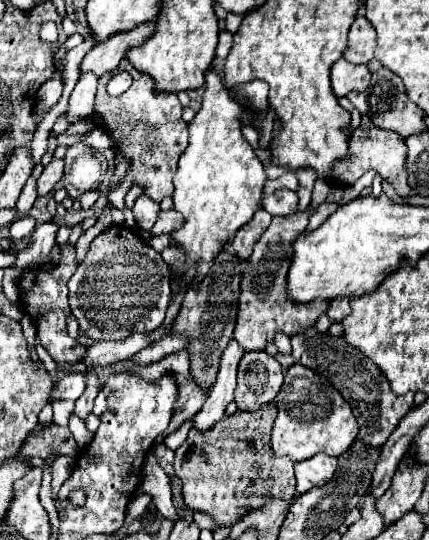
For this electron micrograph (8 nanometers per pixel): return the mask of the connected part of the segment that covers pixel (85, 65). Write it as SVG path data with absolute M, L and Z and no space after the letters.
M154 21L144 23L134 31L126 31L126 35L114 35L114 39L108 39L106 43L92 47L92 51L80 63L80 75L92 71L96 73L96 77L102 77L106 71L114 71L122 61L122 57L126 55L126 51L130 47L144 43L152 31L154 31Z

